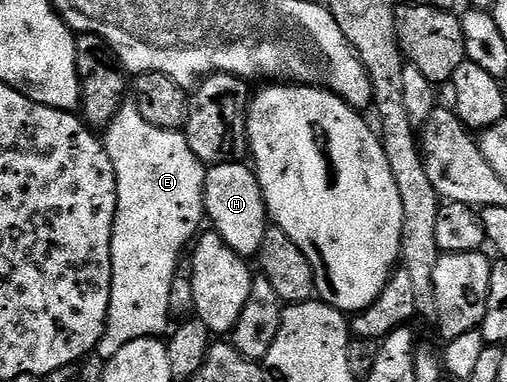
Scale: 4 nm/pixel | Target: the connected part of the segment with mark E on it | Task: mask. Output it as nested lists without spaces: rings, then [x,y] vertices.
[[[130,102],[124,103],[107,125],[105,147],[115,171],[117,210],[111,231],[111,297],[107,307],[107,324],[103,327],[97,349],[97,356],[103,362],[111,360],[121,346],[137,338],[159,338],[164,335],[163,331],[168,331],[167,316],[172,315],[169,294],[180,271],[179,255],[187,243],[188,247],[196,239],[197,233],[204,227],[202,224],[205,224],[203,187],[207,177],[207,168],[193,154],[188,137],[182,131],[149,126]]]

